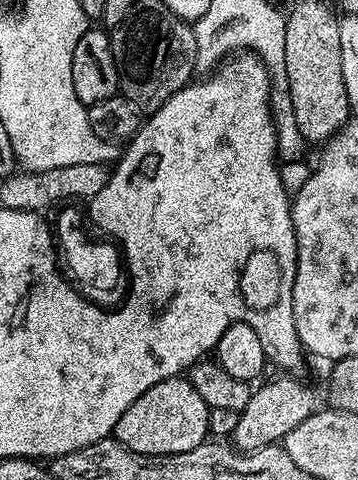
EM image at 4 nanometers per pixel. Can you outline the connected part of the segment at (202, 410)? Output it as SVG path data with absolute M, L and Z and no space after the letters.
M173 376L164 382L156 382L152 390L144 390L144 394L140 394L140 398L136 398L136 402L132 402L132 406L128 406L124 414L120 414L120 422L116 422L112 436L136 454L184 454L184 450L192 450L207 443L209 413L210 407L204 402L204 398L200 398L200 394L196 394L189 379Z

